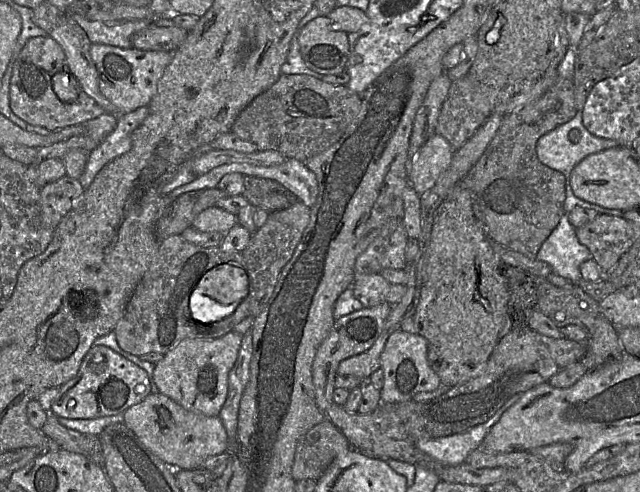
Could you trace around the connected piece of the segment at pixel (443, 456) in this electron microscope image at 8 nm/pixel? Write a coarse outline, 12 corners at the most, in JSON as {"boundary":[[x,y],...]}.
{"boundary":[[523,393],[468,432],[421,438],[417,447],[442,465],[461,464]]}

